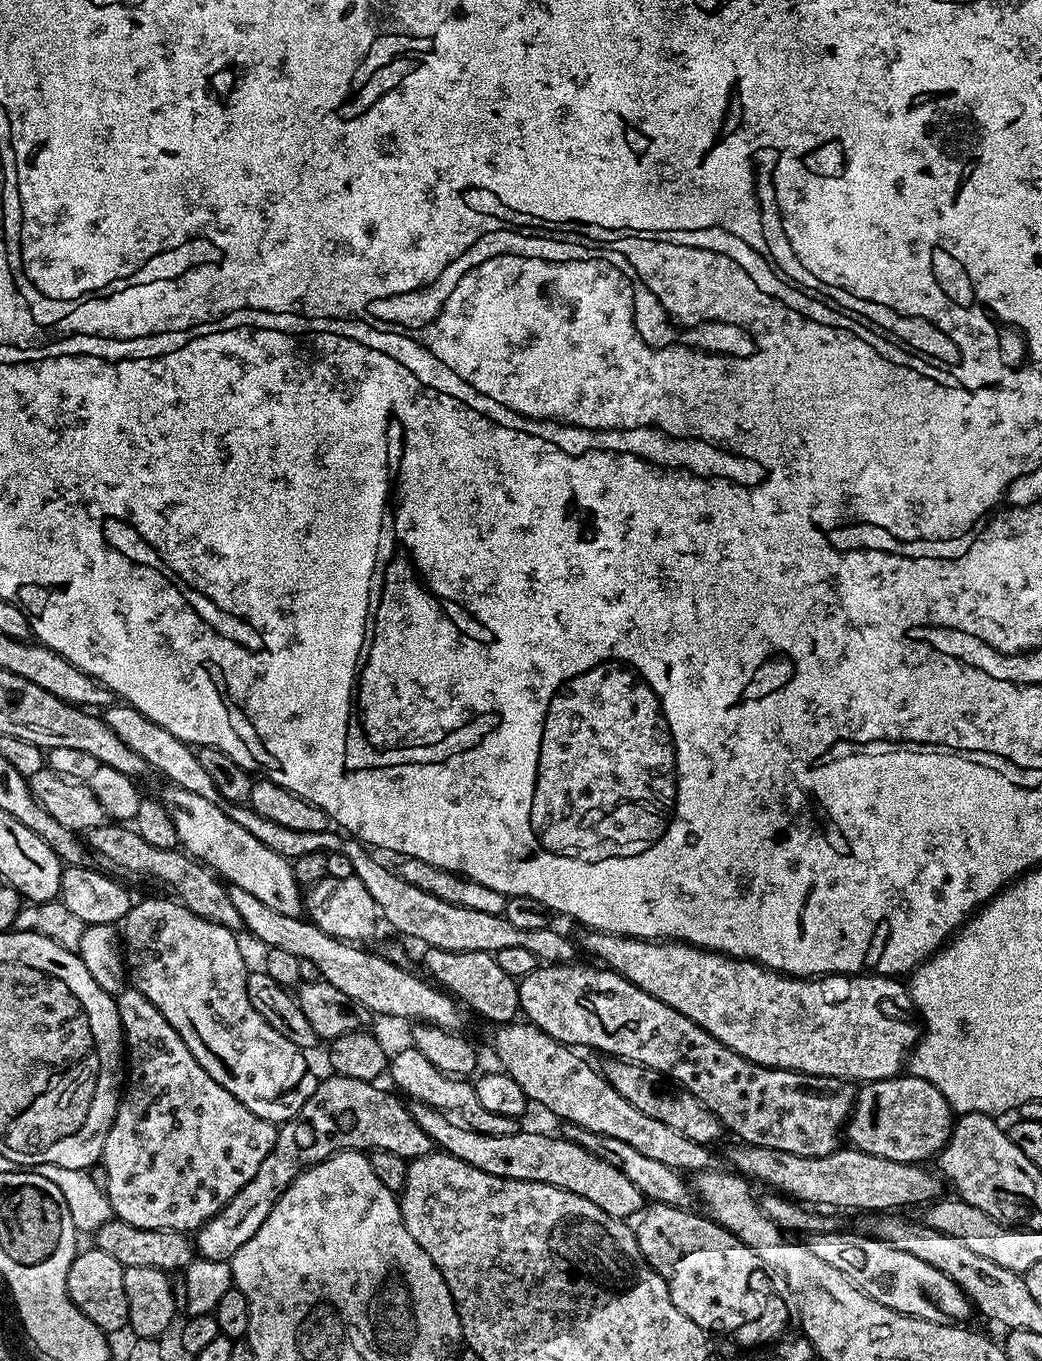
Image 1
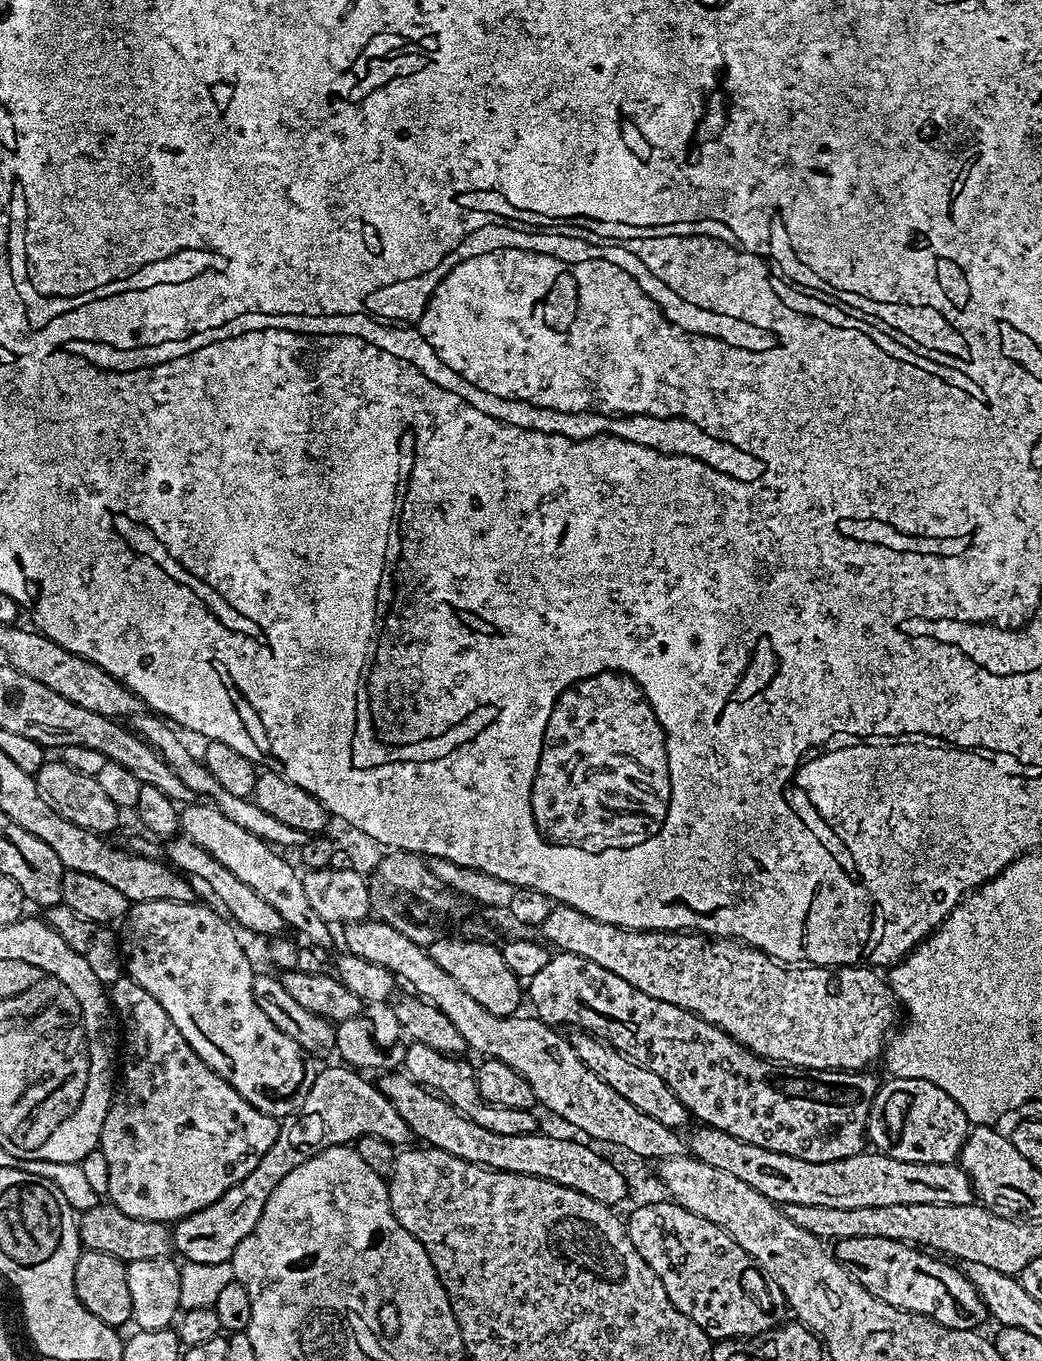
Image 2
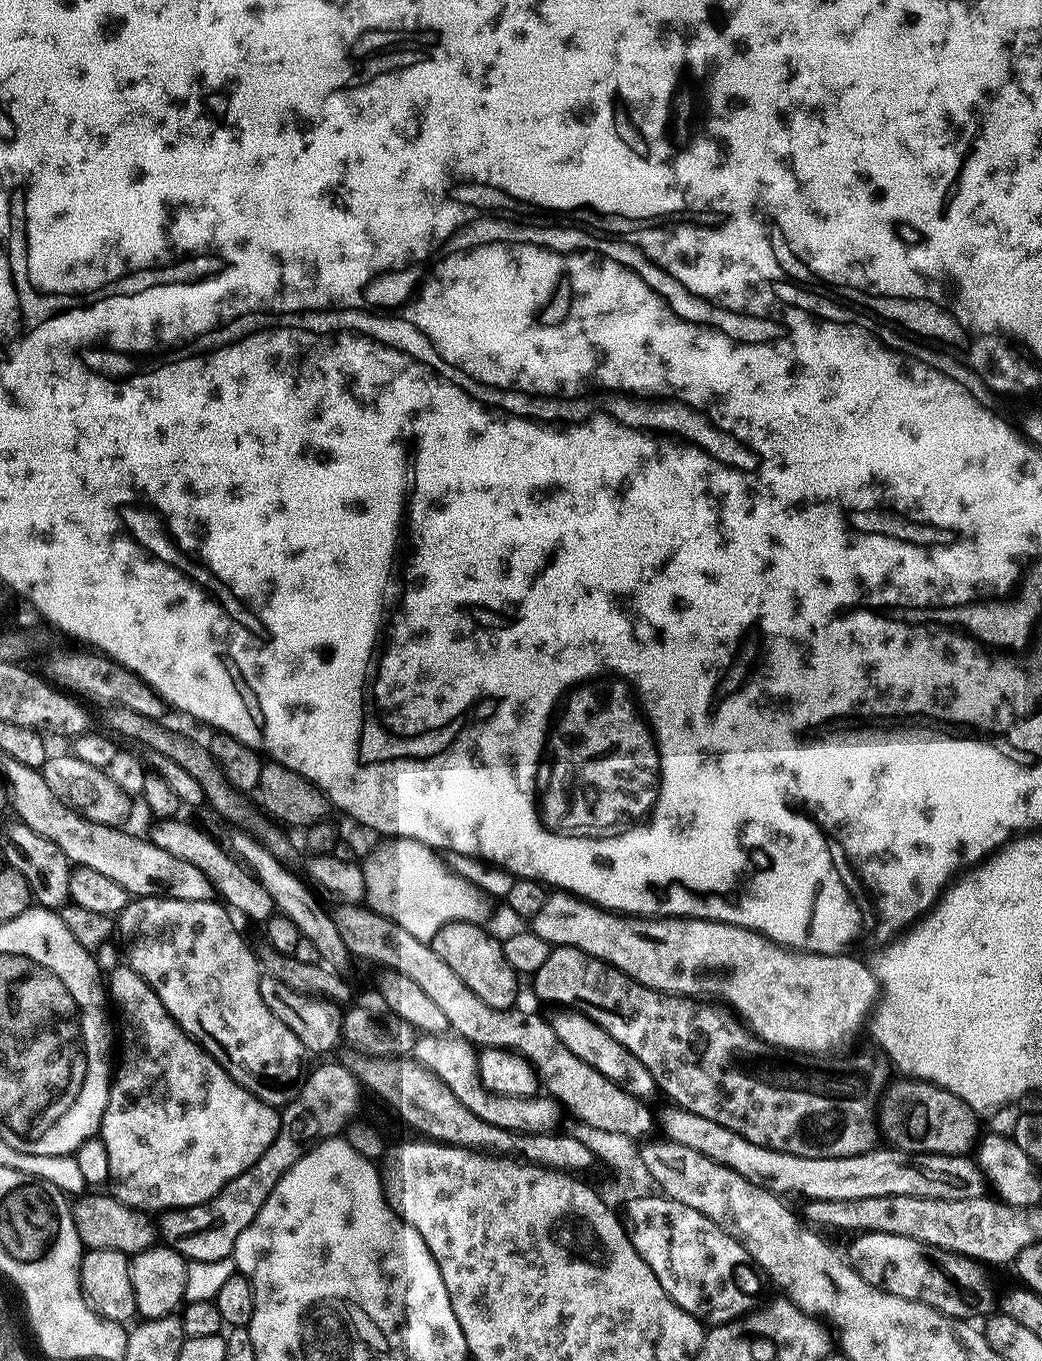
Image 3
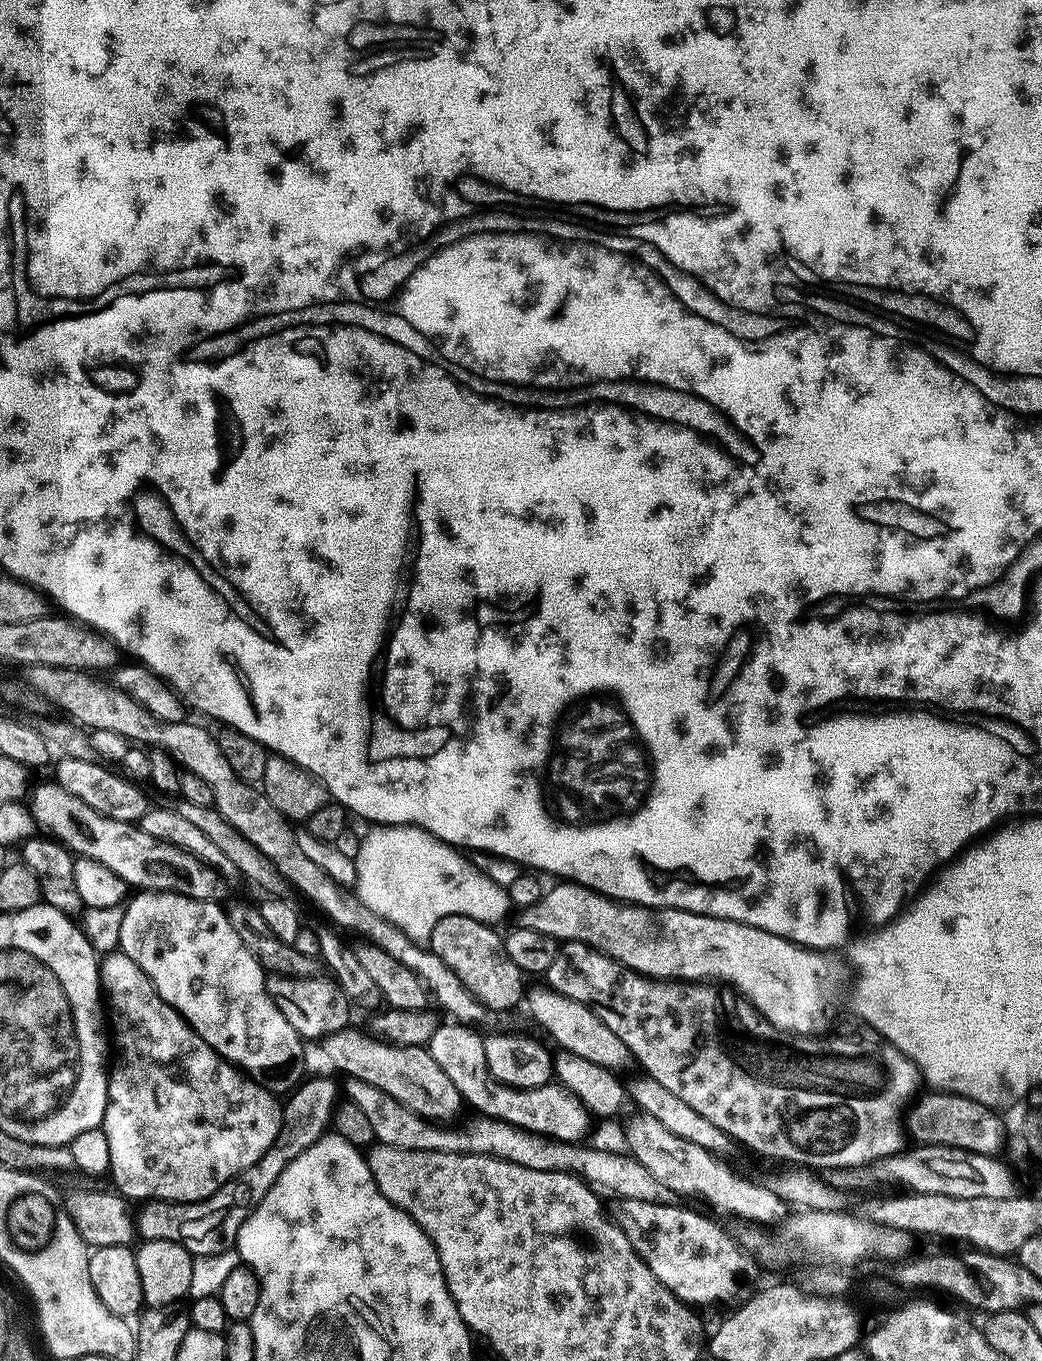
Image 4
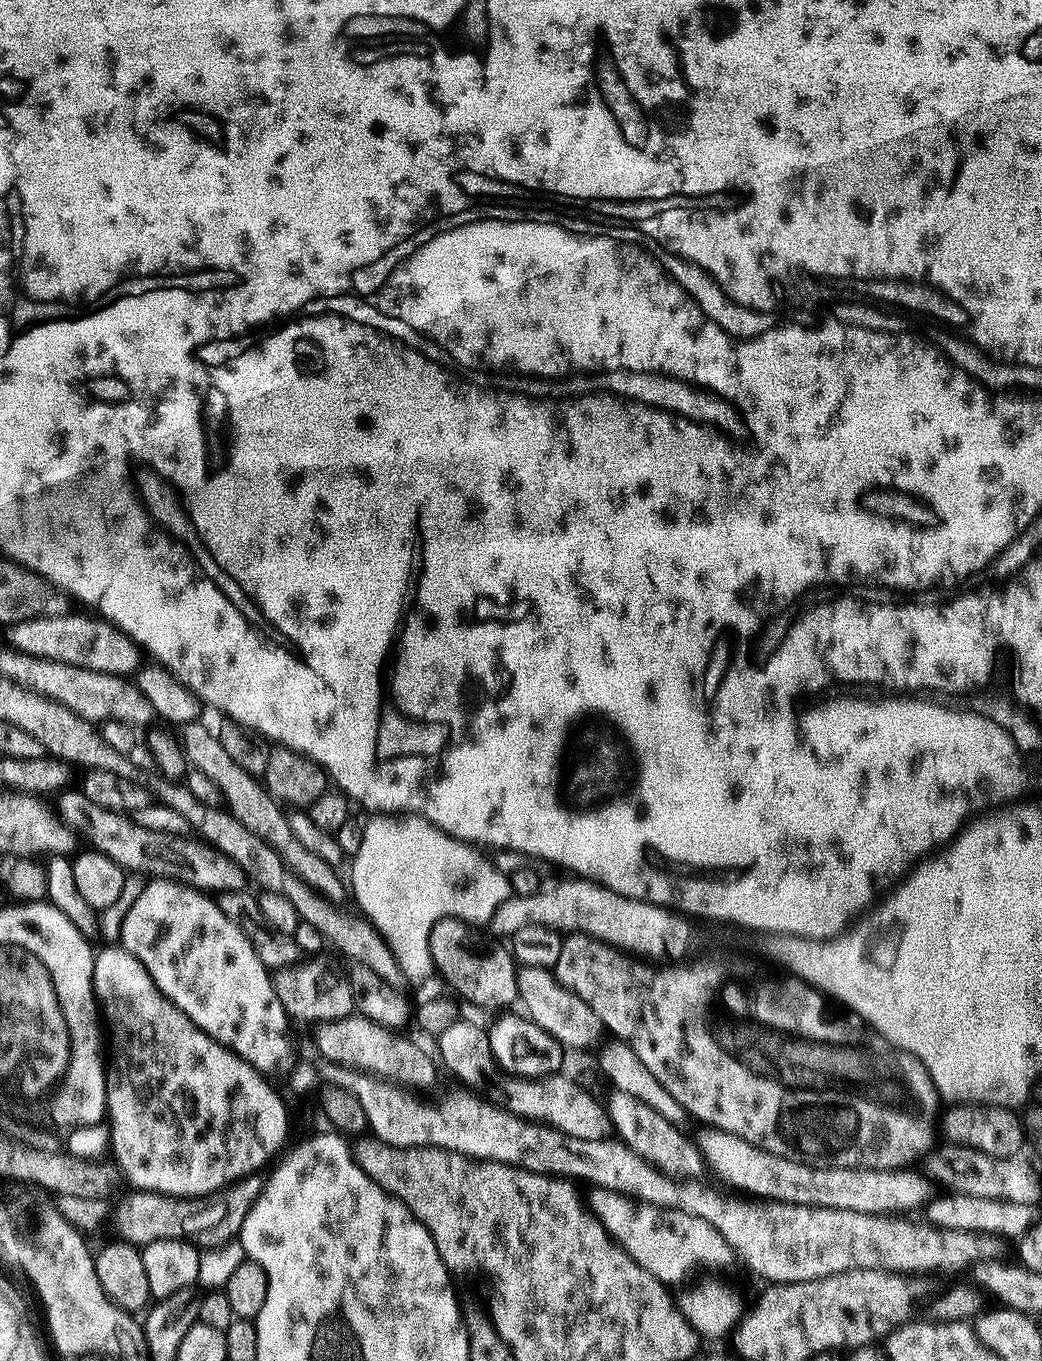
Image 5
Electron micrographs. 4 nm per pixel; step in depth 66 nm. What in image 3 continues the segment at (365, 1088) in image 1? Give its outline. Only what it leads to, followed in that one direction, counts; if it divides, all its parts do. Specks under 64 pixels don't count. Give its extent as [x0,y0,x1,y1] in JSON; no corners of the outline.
[158,1063,358,1264]

